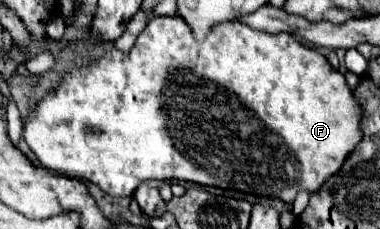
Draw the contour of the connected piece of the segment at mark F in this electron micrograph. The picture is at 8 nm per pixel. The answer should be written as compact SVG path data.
M172 16L172 18L154 18L138 36L134 48L128 54L120 52L118 48L112 48L110 52L104 54L104 58L100 58L92 66L74 68L70 74L66 74L62 84L42 102L38 102L38 106L30 112L28 122L24 126L24 140L28 142L28 146L38 156L44 168L58 174L84 178L102 188L110 196L130 196L138 188L138 184L146 180L184 180L202 186L216 186L226 190L238 190L244 194L278 198L284 200L286 204L292 204L300 190L316 192L318 188L322 188L322 184L328 180L330 174L342 168L346 156L356 148L358 140L362 140L360 122L362 122L362 108L358 108L358 102L354 100L354 94L346 84L344 76L338 70L334 70L332 64L320 52L302 46L294 36L258 32L252 30L250 26L244 28L244 24L238 24L236 32L234 28L230 28L230 24L226 24L226 28L218 26L218 30L212 30L208 40L204 40L204 44L198 44L192 38L192 32L184 24L184 20Z

